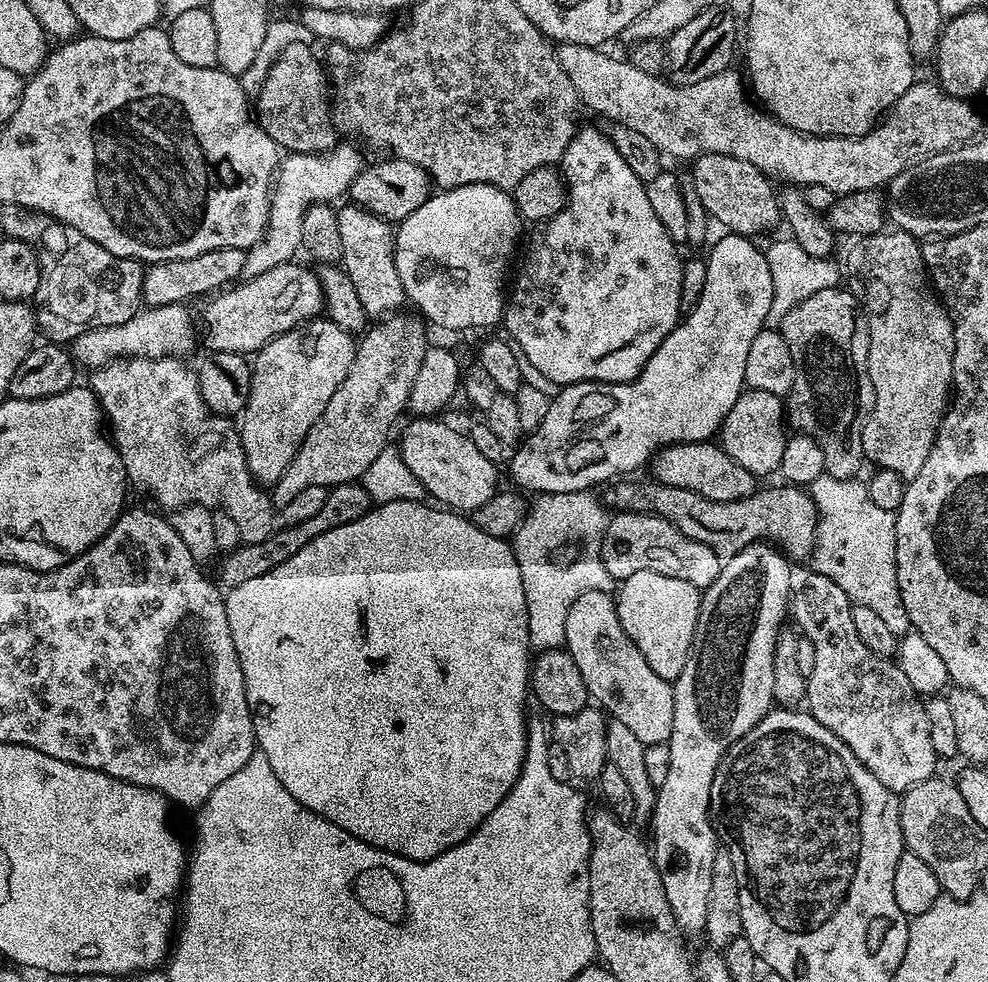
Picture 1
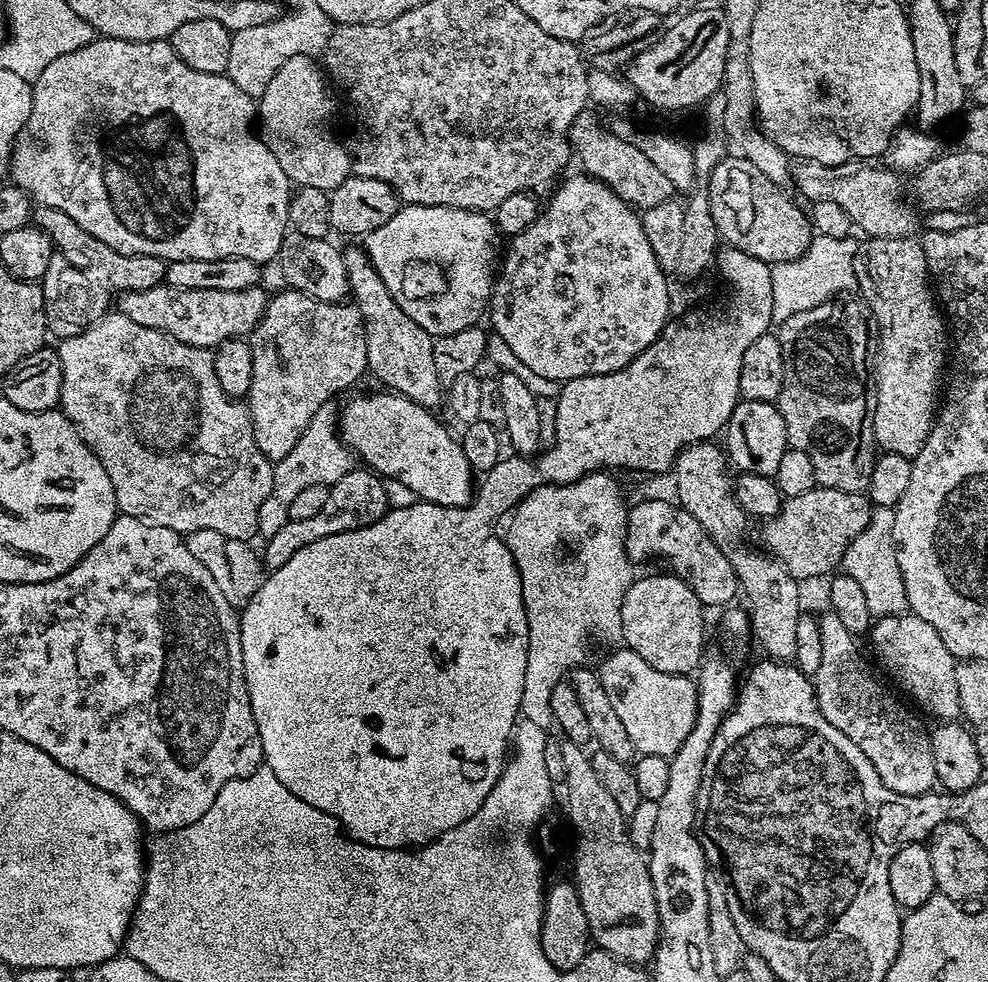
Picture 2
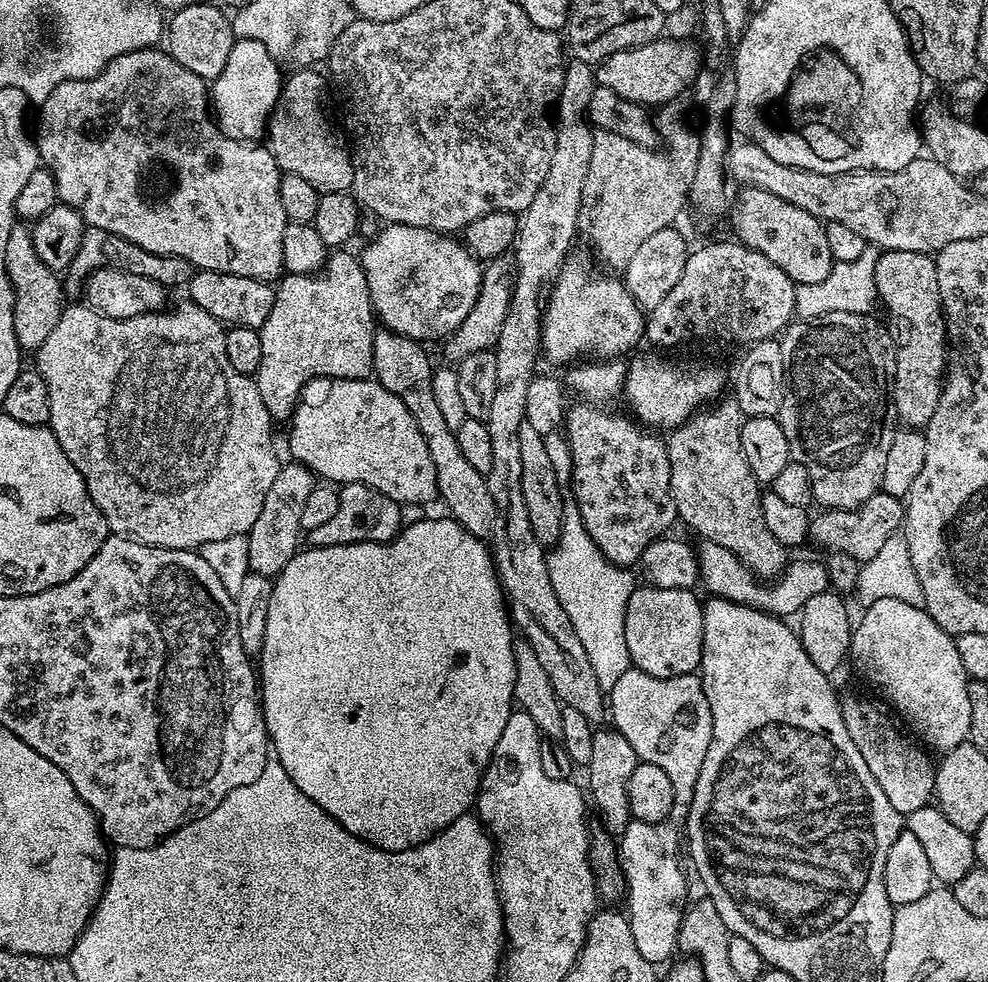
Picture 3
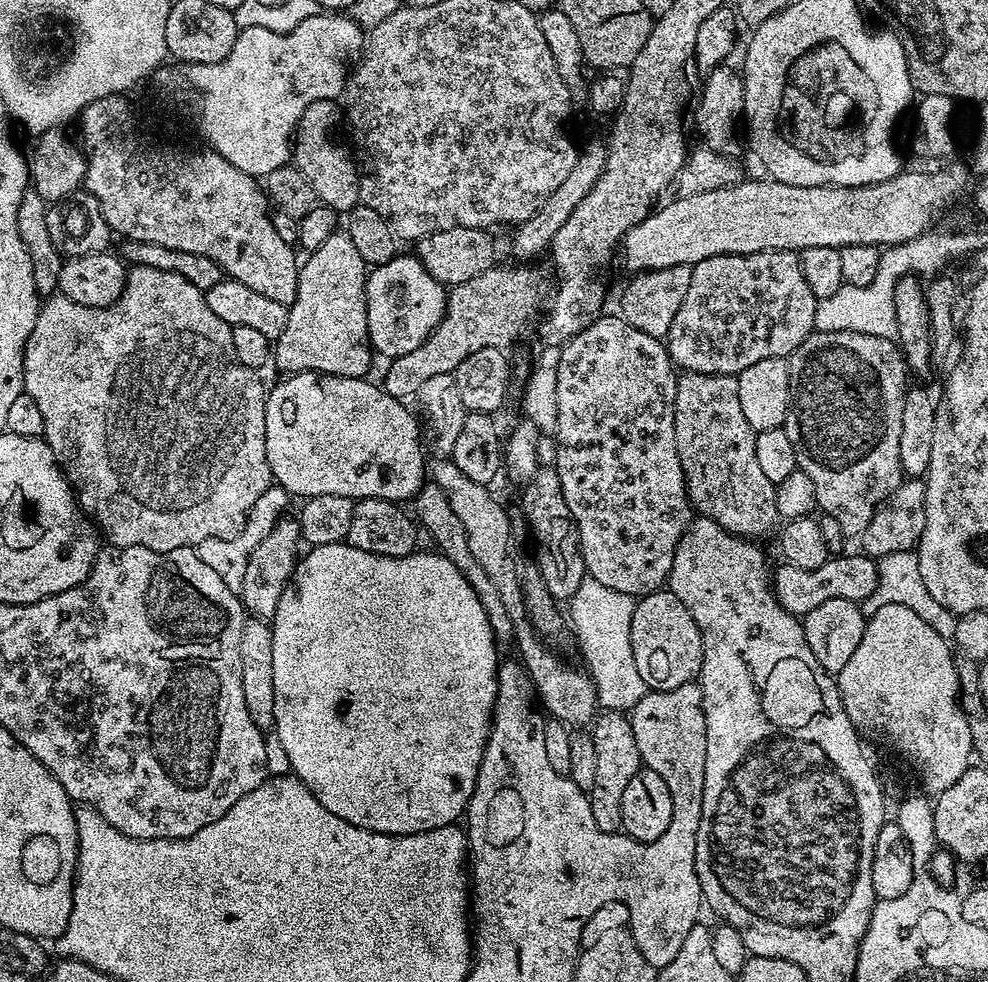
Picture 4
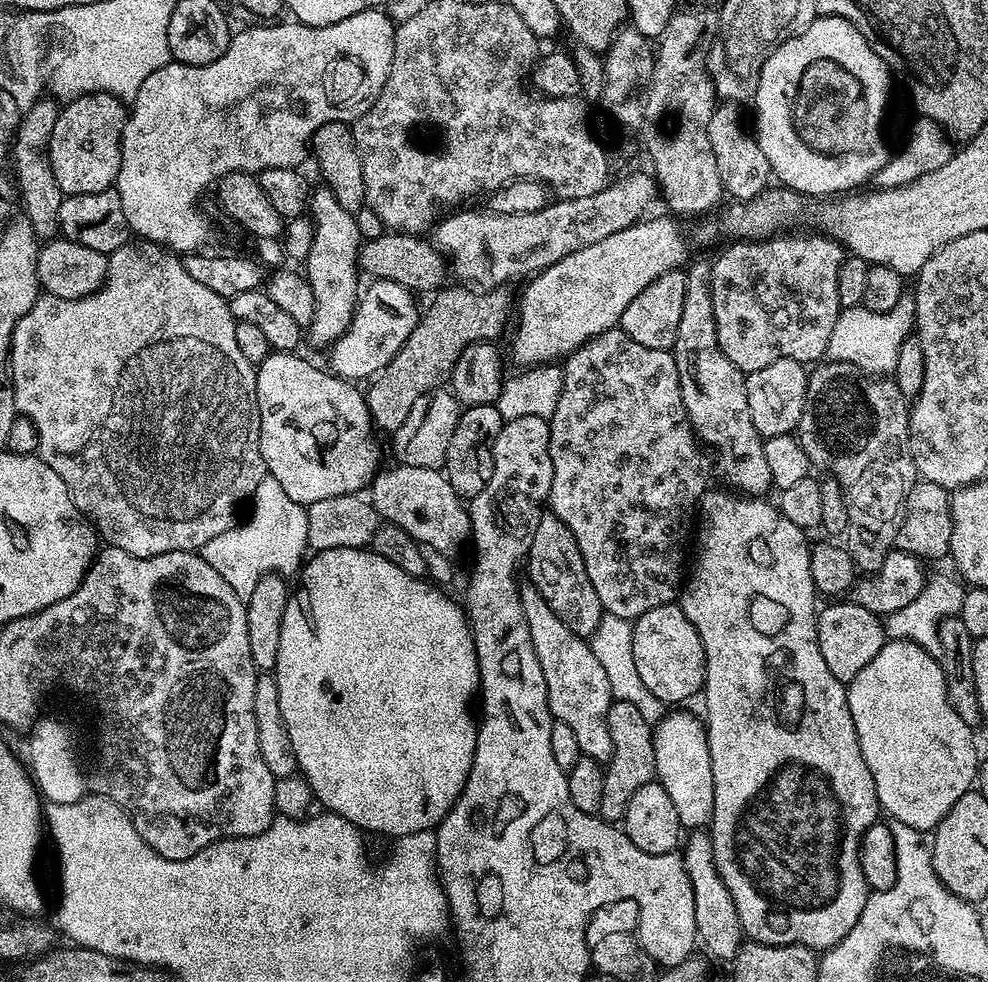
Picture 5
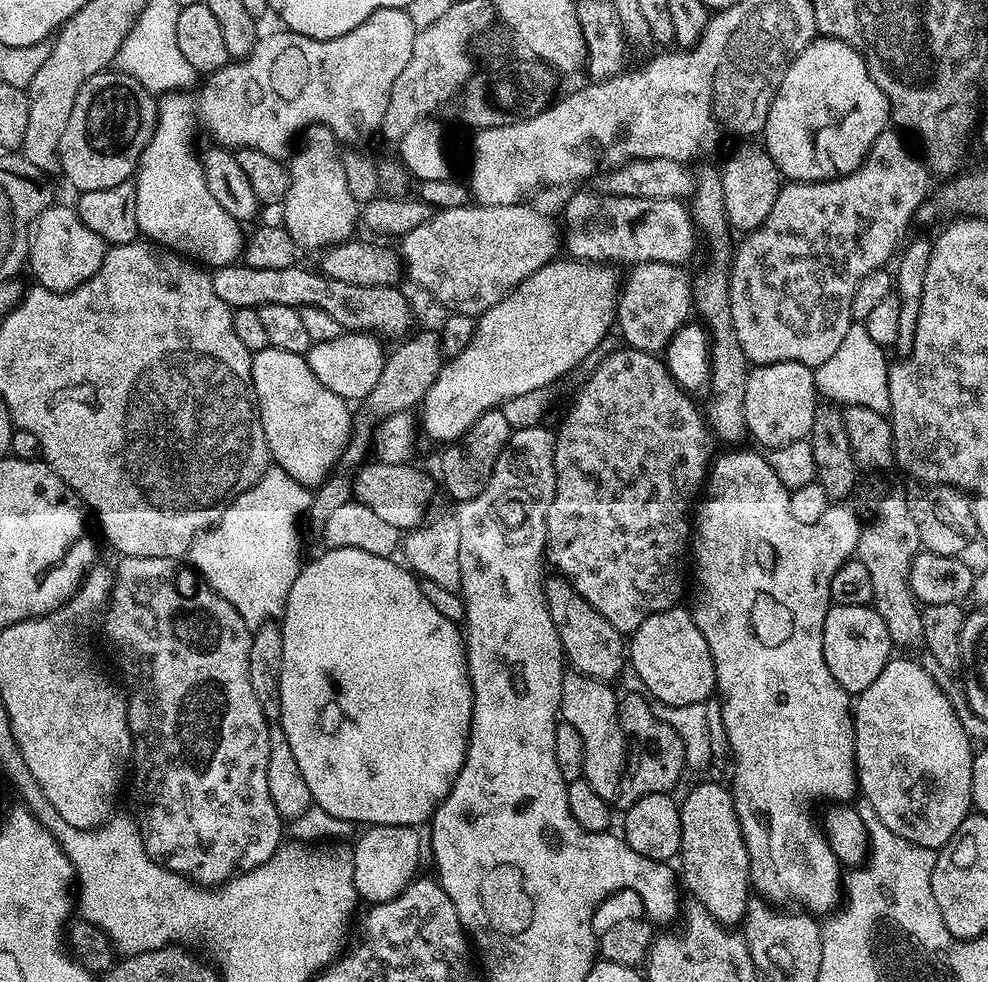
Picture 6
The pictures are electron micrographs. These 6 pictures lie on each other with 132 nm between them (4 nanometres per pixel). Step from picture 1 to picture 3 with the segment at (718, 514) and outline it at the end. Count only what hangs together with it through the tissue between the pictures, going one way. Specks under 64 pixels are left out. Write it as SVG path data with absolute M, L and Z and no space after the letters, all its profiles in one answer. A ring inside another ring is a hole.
M883 490L866 501L861 508L830 508L813 515L810 520L811 543L821 544L824 550L850 554L850 558L866 561L874 558L886 542L886 538L897 535L904 522L904 505L901 497L891 496Z

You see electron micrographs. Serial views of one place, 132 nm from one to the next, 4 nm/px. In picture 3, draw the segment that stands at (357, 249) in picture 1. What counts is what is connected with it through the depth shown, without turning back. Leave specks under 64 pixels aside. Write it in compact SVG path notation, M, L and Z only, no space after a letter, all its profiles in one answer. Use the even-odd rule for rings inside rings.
M387 330L377 331L372 355L374 379L383 388L390 390L390 394L397 396L402 406L410 410L410 414L414 414L418 430L426 440L430 462L434 462L436 490L439 499L444 499L444 504L448 507L447 515L460 523L470 534L481 538L491 537L496 511L494 498L490 498L488 477L485 473L474 470L470 462L466 462L456 441L456 433L450 430L450 426L446 426L442 413L438 410L438 401L434 399L432 385L434 364L428 361L424 348L425 345L421 341L412 340L409 336Z

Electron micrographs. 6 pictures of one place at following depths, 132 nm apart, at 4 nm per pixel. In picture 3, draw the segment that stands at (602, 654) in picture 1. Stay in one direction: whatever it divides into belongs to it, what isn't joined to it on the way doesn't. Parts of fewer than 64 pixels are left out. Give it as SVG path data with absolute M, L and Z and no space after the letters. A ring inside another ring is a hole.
M633 666L618 678L610 693L610 712L620 716L618 731L631 739L637 757L660 767L670 777L676 803L671 819L687 821L698 774L702 774L702 762L706 762L706 750L710 750L712 741L710 702L706 702L699 675L654 678Z

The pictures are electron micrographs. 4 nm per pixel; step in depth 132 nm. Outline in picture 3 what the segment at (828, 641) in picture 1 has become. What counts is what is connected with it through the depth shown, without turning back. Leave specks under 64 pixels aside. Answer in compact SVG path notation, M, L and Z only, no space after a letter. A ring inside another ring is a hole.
M845 695L840 701L840 709L846 722L846 730L850 730L854 746L858 746L858 754L862 754L866 766L870 766L874 782L882 786L882 794L890 798L890 806L905 814L929 807L936 791L936 770L933 761L928 761L929 753L903 727L900 729L872 700Z

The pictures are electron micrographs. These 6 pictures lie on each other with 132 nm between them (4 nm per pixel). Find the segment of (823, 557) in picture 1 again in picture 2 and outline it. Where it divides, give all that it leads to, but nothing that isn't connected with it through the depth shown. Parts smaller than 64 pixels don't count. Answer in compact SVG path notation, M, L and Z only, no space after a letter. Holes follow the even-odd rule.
M873 507L866 530L862 530L862 534L858 534L854 542L850 542L842 561L842 571L850 574L850 578L854 578L858 586L862 586L866 602L876 618L898 616L908 612L906 585L902 582L902 570L898 570L893 530L893 509Z

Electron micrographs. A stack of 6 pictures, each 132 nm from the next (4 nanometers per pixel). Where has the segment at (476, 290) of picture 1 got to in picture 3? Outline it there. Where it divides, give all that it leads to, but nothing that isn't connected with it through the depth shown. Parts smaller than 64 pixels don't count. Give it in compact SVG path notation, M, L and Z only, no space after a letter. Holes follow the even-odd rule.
M401 224L381 229L380 236L358 256L379 323L381 320L387 331L421 342L451 336L478 302L481 261L452 234Z

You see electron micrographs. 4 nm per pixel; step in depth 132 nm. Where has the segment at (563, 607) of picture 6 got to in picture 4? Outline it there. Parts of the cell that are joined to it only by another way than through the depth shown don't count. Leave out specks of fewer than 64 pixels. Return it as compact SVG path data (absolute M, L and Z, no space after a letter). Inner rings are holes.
M537 467L535 474L523 485L524 497L520 504L524 507L522 515L527 531L532 531L532 540L536 543L534 563L546 582L546 590L550 590L558 602L568 602L586 578L584 559L580 553L580 535L572 520L570 506L566 506L566 498L562 498L562 482L558 482L555 467L544 467Z

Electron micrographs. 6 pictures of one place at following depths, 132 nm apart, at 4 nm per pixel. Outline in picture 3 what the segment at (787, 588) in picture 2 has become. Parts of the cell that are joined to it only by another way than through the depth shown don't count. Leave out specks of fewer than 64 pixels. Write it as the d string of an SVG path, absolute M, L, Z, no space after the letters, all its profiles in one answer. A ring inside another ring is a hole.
M724 399L709 403L685 424L679 424L667 433L670 494L674 498L677 517L681 521L685 520L697 532L700 540L726 546L726 550L730 550L730 554L734 554L734 558L738 558L738 562L745 564L756 576L775 578L789 563L790 552L778 542L778 538L774 538L774 534L770 534L770 526L766 526L766 518L762 518L762 485L754 478L750 462L746 462L746 454L742 451L742 413L735 399Z

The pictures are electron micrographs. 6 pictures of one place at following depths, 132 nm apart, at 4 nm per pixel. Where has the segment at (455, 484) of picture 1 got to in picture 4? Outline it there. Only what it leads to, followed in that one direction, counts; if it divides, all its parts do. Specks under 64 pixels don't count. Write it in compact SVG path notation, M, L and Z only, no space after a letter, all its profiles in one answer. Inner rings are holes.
M294 372L285 375L276 385L266 392L266 462L270 462L273 481L285 488L293 497L307 498L318 494L342 494L342 498L365 500L366 498L382 498L397 502L411 501L426 483L426 448L422 443L422 424L417 413L407 408L405 401L391 396L379 383L371 384L371 379L359 376L325 376L318 372Z

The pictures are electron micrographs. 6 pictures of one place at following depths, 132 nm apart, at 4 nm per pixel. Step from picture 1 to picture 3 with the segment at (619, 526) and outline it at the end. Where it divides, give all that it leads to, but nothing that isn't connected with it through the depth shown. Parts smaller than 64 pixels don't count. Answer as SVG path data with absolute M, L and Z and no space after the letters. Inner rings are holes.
M700 540L695 545L695 550L696 561L700 567L699 583L702 588L704 584L709 597L717 596L735 604L757 608L763 612L769 612L771 616L795 617L800 608L806 606L807 600L814 598L814 594L822 594L829 591L830 588L828 571L824 569L824 565L819 559L793 559L784 565L784 571L779 576L768 583L752 573L745 564L738 562L738 558L734 558L734 554L730 554L730 550L726 550L726 546L718 546L718 542Z

